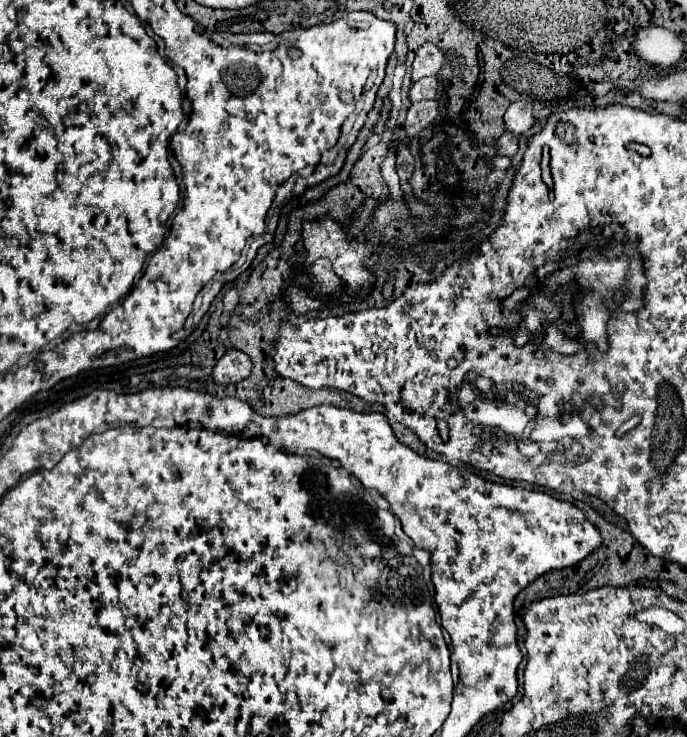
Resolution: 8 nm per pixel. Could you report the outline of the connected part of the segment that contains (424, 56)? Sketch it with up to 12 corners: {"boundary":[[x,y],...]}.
{"boundary":[[423,44],[413,62],[413,82],[439,74],[445,54]]}

